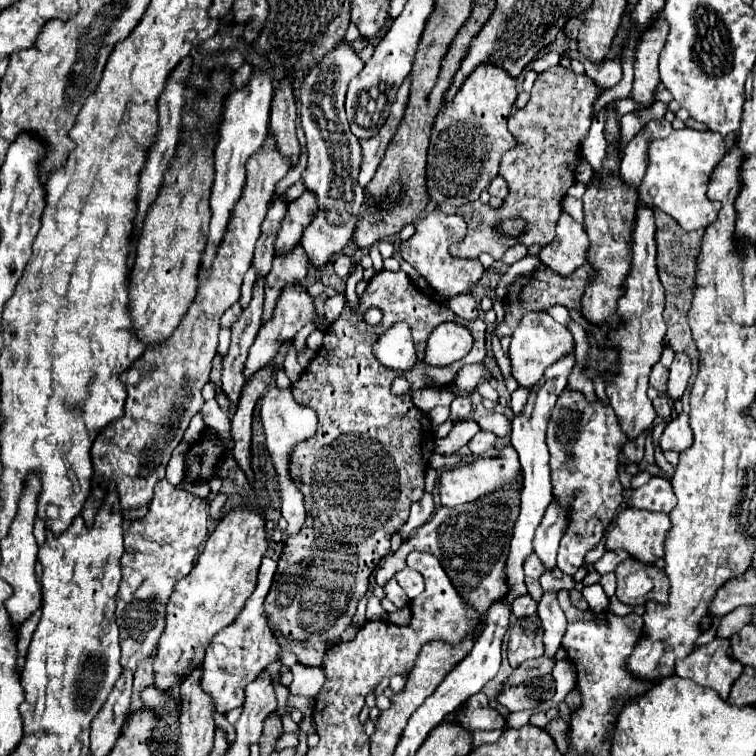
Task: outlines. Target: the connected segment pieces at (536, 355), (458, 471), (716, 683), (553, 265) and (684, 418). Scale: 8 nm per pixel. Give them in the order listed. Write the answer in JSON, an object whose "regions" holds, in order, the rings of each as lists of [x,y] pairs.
{"regions":[[[[527,312],[511,336],[509,358],[513,364],[513,376],[521,386],[535,386],[551,364],[565,358],[573,350],[575,340],[567,326],[555,322],[547,312]]],[[[509,444],[505,446],[505,450],[497,456],[491,458],[479,458],[477,462],[447,470],[441,474],[439,480],[439,496],[441,496],[441,504],[443,506],[461,506],[467,502],[475,502],[491,492],[503,490],[507,486],[513,486],[513,490],[519,490],[519,474],[521,474],[521,466],[519,466],[519,454],[515,452],[515,448]]],[[[715,638],[711,644],[695,648],[687,658],[675,664],[679,678],[689,678],[699,686],[713,688],[723,700],[727,700],[733,682],[741,676],[743,666],[729,654],[729,640]]],[[[563,212],[557,222],[555,240],[539,252],[539,258],[545,266],[555,270],[557,274],[569,276],[579,266],[587,264],[587,250],[589,250],[589,236],[583,224],[575,222],[569,214]]],[[[681,412],[671,424],[667,424],[667,428],[661,436],[661,448],[683,452],[691,446],[691,442],[693,442],[693,434],[691,434],[691,426],[689,426],[689,416],[685,412]]]]}

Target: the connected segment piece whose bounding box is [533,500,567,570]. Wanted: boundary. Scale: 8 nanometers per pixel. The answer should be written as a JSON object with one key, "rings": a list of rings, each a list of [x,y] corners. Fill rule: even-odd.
{"rings":[[[553,500],[553,504],[547,508],[547,514],[543,516],[543,522],[539,524],[539,530],[535,532],[535,538],[533,538],[533,550],[543,562],[545,570],[555,568],[557,548],[559,548],[559,540],[565,526],[567,526],[567,514]]]}

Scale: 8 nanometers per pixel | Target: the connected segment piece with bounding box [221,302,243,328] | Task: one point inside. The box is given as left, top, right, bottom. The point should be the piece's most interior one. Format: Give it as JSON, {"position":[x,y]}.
{"position":[230,317]}

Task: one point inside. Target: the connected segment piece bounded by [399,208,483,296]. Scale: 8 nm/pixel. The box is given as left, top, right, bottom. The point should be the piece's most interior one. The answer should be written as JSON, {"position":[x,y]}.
{"position":[428,249]}

